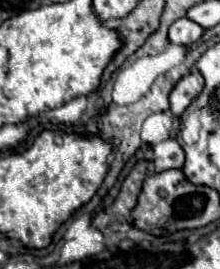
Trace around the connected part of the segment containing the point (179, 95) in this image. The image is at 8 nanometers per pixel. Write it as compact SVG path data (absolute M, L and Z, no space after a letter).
M191 71L189 75L185 75L175 89L171 91L171 113L179 119L181 113L197 99L197 95L203 89L203 77L199 71Z

